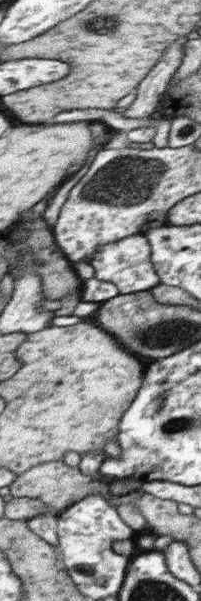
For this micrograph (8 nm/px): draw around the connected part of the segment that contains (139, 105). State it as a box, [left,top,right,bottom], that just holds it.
[122,41,185,119]

